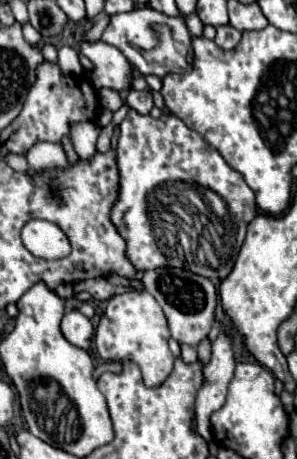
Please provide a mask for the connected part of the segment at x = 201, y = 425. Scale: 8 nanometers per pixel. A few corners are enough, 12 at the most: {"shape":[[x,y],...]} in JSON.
{"shape":[[220,332],[196,396],[198,434],[212,440],[210,416],[234,376],[232,338]]}

